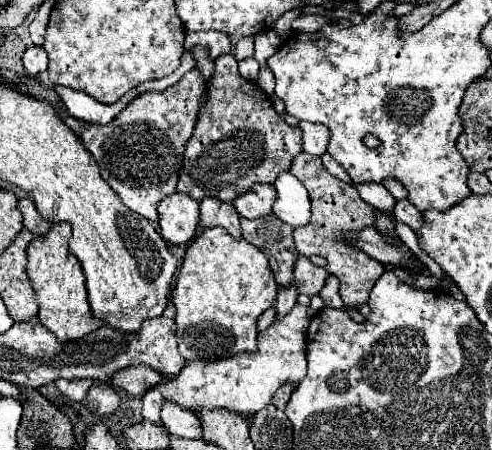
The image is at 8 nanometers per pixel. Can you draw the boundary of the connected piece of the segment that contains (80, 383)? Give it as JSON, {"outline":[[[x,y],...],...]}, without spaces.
{"outline":[[[56,380],[58,390],[70,400],[84,400],[92,384],[92,380]]]}

